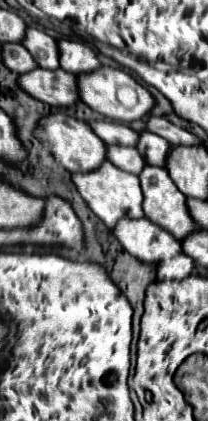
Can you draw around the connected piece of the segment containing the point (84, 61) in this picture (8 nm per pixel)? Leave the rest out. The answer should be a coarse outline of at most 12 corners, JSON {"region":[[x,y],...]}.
{"region":[[78,40],[60,44],[60,68],[80,74],[100,66],[96,54]]}

